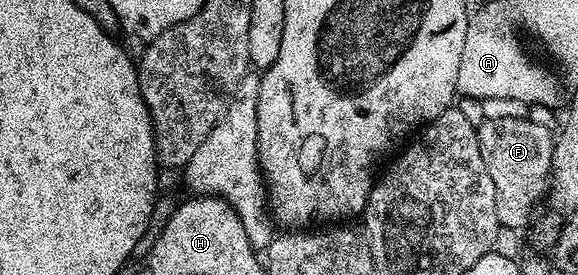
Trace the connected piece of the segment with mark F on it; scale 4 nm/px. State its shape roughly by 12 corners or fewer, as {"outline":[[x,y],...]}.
{"outline":[[534,117],[477,127],[500,228],[544,202],[555,135]]}

